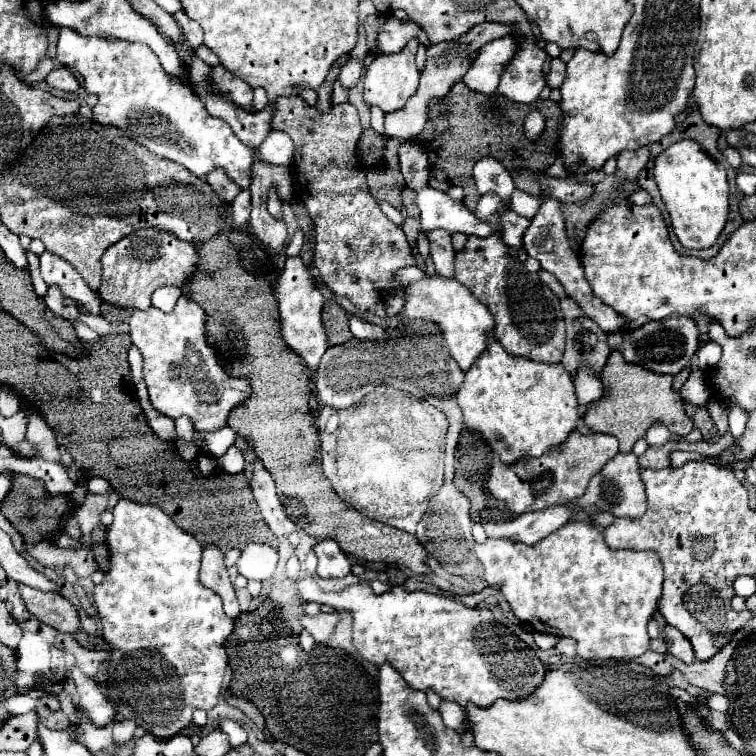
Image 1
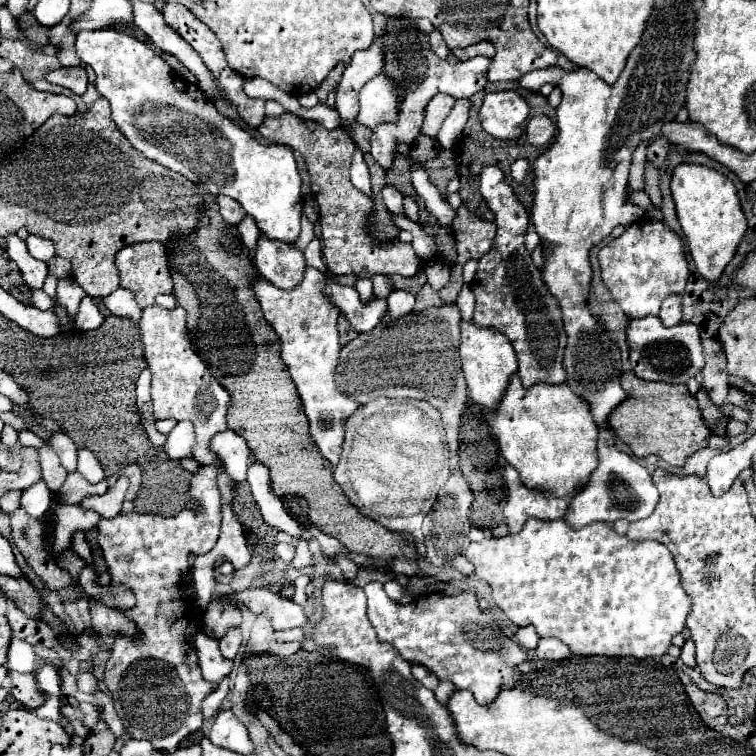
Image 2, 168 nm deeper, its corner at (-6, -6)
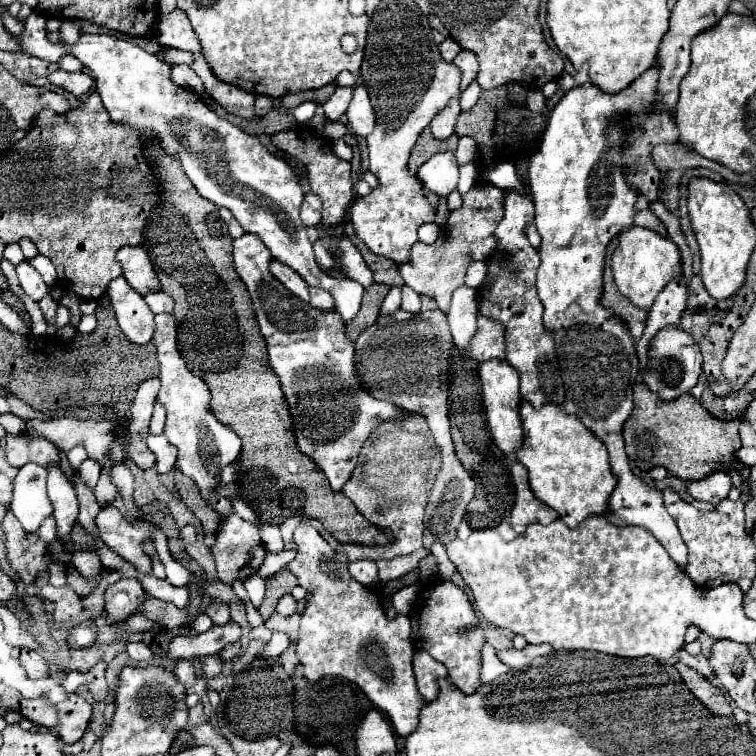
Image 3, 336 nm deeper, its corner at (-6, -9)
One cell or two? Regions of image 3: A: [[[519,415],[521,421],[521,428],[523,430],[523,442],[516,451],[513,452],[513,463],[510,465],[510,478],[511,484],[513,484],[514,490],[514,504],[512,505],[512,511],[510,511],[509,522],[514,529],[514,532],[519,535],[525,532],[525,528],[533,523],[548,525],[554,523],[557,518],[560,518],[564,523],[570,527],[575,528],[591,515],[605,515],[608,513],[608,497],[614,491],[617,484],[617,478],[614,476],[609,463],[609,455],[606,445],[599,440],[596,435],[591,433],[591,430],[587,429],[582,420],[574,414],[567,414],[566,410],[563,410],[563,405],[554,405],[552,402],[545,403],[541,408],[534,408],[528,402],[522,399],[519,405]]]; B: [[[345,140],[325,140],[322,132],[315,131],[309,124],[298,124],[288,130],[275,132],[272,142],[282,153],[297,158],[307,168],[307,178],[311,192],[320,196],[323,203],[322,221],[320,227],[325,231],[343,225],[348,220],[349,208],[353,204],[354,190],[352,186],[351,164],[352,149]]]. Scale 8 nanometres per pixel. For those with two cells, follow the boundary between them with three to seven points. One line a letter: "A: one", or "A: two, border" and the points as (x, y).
A: two, border (514, 460), (526, 471), (531, 492), (551, 507), (559, 517)
B: two, border (331, 141), (333, 150), (349, 162)

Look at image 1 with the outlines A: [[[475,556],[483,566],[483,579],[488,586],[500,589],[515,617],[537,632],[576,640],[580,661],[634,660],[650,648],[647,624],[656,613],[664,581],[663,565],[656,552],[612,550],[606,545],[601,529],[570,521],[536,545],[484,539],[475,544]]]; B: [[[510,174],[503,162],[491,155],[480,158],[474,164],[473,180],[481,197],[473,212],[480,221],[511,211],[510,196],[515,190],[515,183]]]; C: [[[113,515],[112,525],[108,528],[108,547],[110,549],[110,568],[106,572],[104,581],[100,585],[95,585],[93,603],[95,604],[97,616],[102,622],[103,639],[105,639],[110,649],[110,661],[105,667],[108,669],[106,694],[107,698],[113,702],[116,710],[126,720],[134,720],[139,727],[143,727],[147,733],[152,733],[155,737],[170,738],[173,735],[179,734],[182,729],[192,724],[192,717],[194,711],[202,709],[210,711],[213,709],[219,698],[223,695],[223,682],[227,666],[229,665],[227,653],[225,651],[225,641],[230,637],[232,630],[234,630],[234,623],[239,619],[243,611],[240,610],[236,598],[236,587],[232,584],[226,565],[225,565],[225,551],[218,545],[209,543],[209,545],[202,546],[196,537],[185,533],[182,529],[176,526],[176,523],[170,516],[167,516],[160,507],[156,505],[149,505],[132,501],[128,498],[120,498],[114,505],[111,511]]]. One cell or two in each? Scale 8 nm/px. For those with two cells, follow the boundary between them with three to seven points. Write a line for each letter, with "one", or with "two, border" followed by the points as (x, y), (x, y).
A: one
B: two, border (481, 194), (493, 191), (509, 198)
C: two, border (203, 546), (198, 565), (199, 580), (221, 598), (223, 612), (234, 622)

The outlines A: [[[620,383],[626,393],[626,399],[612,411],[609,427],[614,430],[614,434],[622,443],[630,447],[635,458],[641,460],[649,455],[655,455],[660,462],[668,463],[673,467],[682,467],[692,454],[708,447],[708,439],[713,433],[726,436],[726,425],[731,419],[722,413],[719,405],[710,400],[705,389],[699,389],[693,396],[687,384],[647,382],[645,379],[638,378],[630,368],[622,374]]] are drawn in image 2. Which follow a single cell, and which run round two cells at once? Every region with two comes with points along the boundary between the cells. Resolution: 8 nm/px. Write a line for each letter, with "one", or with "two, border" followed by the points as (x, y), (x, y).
A: two, border (695, 396), (694, 398), (701, 417), (713, 432)

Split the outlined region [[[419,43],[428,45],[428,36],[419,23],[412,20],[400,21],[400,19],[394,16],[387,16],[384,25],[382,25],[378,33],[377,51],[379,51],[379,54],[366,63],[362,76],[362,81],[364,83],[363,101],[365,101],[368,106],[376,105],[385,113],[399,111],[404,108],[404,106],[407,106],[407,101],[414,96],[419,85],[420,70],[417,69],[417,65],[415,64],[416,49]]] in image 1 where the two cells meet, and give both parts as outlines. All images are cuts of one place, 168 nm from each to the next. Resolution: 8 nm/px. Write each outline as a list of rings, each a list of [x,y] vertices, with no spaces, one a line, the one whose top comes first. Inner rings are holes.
[[[387,16],[378,33],[377,51],[379,54],[399,53],[409,41],[418,40],[422,45],[428,45],[428,36],[422,26],[415,21],[400,21],[394,16]]]
[[[412,39],[399,53],[377,54],[375,58],[366,63],[362,81],[364,83],[363,101],[368,106],[376,105],[385,113],[399,111],[407,106],[407,101],[414,96],[419,85],[420,70],[417,69],[415,64],[418,46],[418,40]]]

